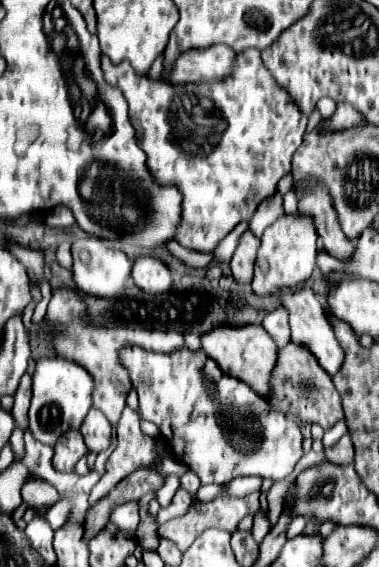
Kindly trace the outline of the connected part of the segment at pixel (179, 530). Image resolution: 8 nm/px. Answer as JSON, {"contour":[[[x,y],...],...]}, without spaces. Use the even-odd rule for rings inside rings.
{"contour":[[[251,493],[249,497],[243,497],[243,499],[237,499],[237,497],[231,497],[231,495],[219,495],[213,501],[197,503],[197,507],[191,507],[183,517],[177,517],[177,519],[163,523],[159,527],[159,535],[163,539],[173,541],[179,547],[179,551],[187,551],[191,547],[191,543],[197,539],[197,535],[201,535],[201,531],[215,527],[215,529],[223,529],[223,531],[233,533],[237,529],[239,521],[247,513],[257,513],[257,511],[259,511],[259,493]]]}

